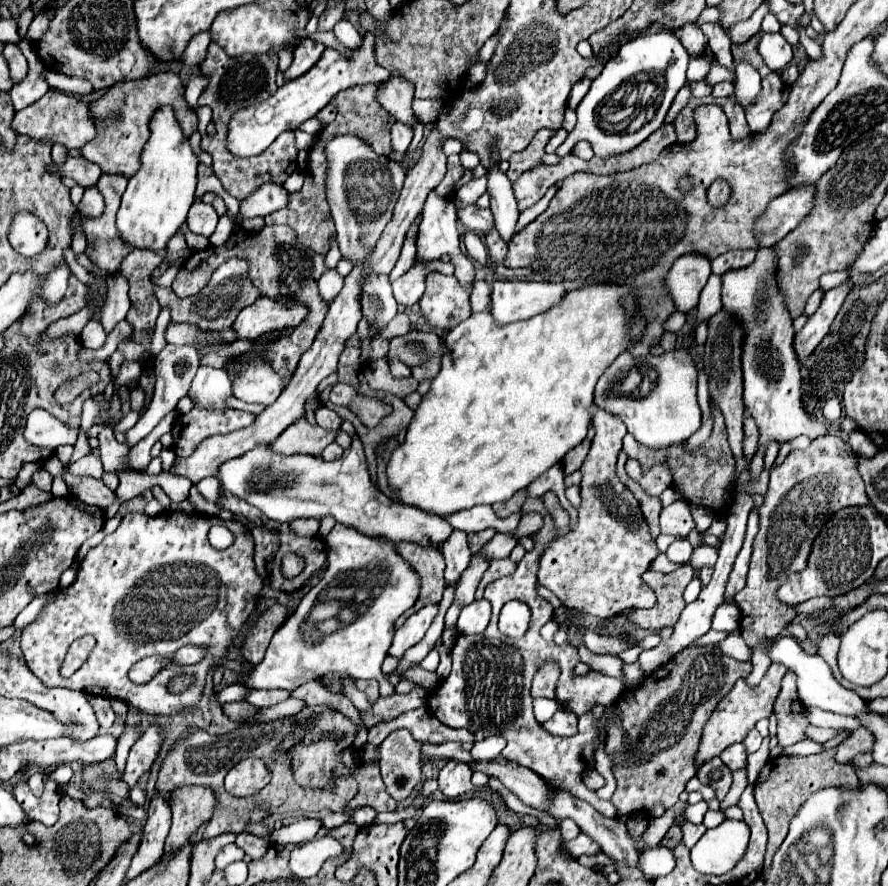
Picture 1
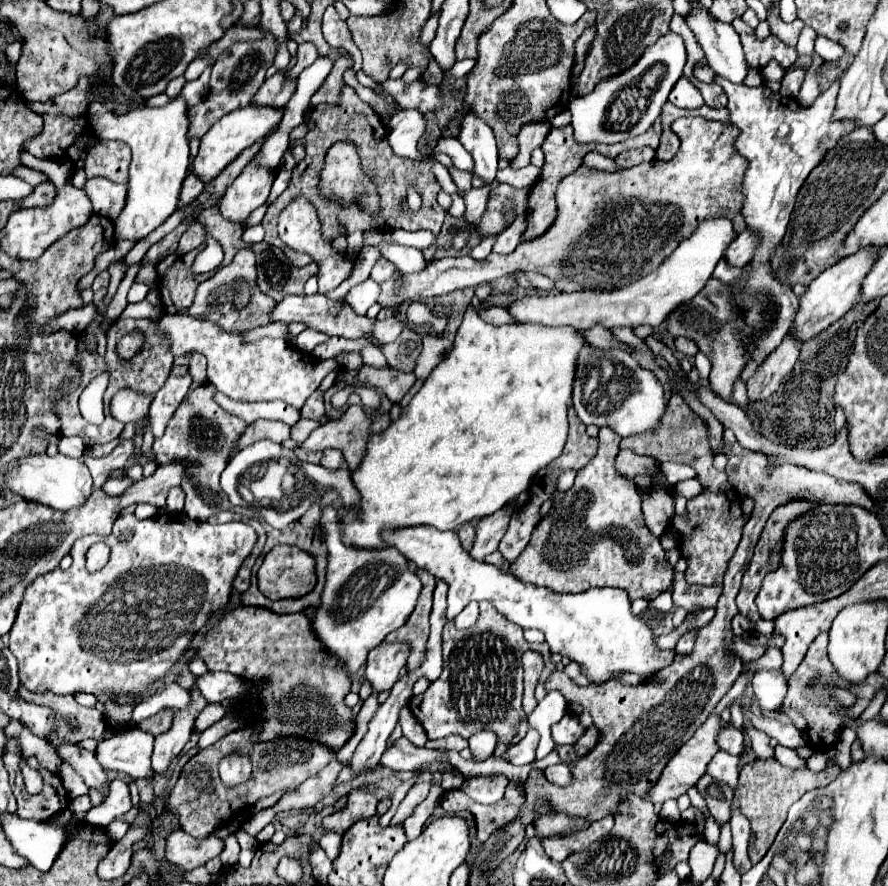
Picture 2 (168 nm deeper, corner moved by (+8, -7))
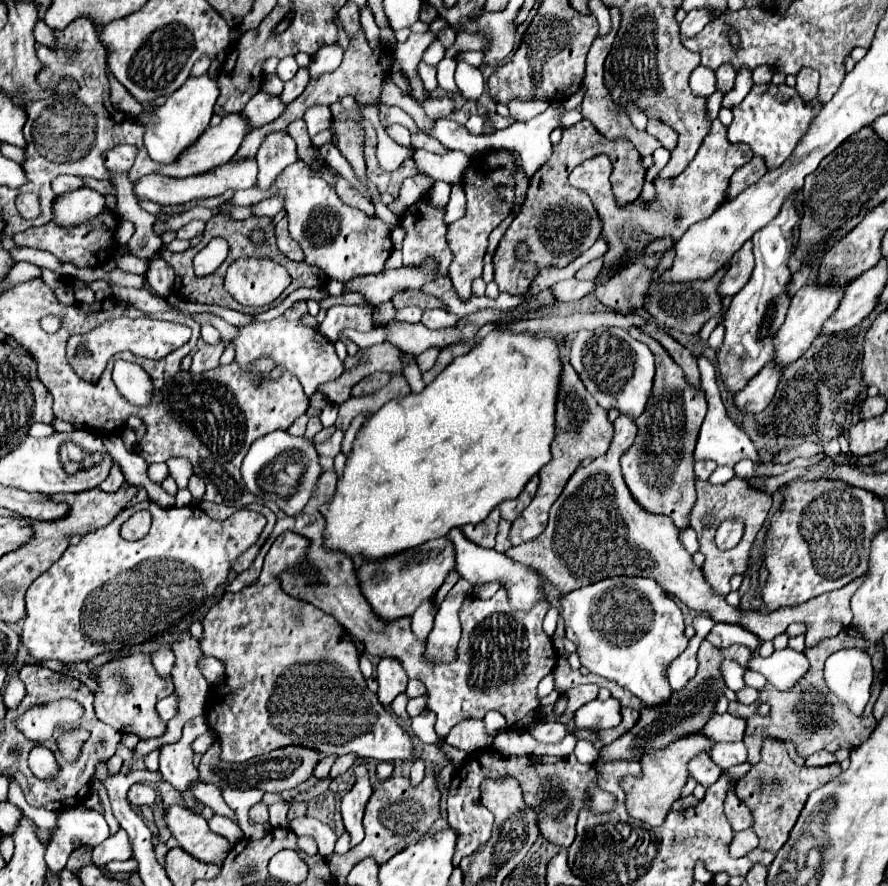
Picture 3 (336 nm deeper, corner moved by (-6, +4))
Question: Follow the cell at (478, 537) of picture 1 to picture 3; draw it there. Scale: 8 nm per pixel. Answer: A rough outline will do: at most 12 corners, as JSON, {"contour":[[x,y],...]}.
{"contour":[[494,509],[480,525],[462,533],[482,547],[494,547],[500,513]]}

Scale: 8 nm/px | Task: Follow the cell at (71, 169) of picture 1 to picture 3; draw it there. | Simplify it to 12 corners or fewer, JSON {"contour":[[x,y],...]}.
{"contour":[[228,161],[186,179],[162,173],[134,183],[138,199],[178,205],[250,189],[256,161]]}

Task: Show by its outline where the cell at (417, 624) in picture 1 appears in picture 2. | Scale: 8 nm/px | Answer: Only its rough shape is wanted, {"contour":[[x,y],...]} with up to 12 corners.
{"contour":[[382,644],[368,654],[364,680],[392,690],[410,648]]}

